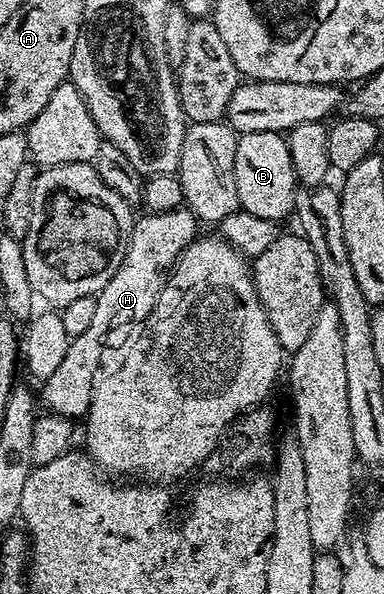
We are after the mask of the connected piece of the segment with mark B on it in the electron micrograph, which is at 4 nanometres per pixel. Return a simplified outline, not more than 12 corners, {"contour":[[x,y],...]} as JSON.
{"contour":[[239,135],[241,210],[283,223],[298,193],[287,137]]}

